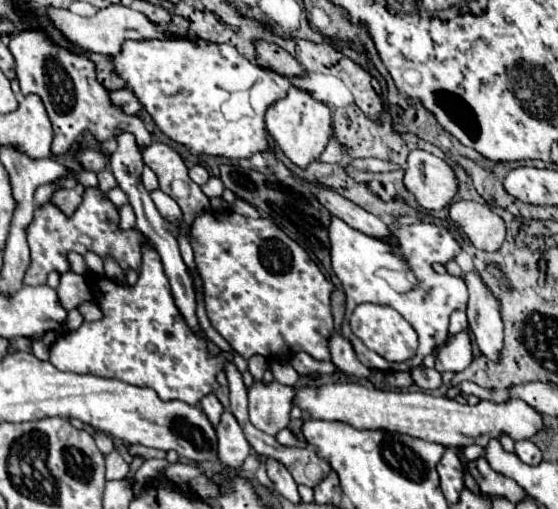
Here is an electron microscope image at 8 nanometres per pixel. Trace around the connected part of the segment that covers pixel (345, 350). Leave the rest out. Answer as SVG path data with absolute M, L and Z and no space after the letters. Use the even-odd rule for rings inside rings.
M333 333L329 339L329 351L331 351L331 359L333 363L349 375L357 375L357 377L371 377L369 369L357 359L353 345L349 339L345 339L339 333Z

